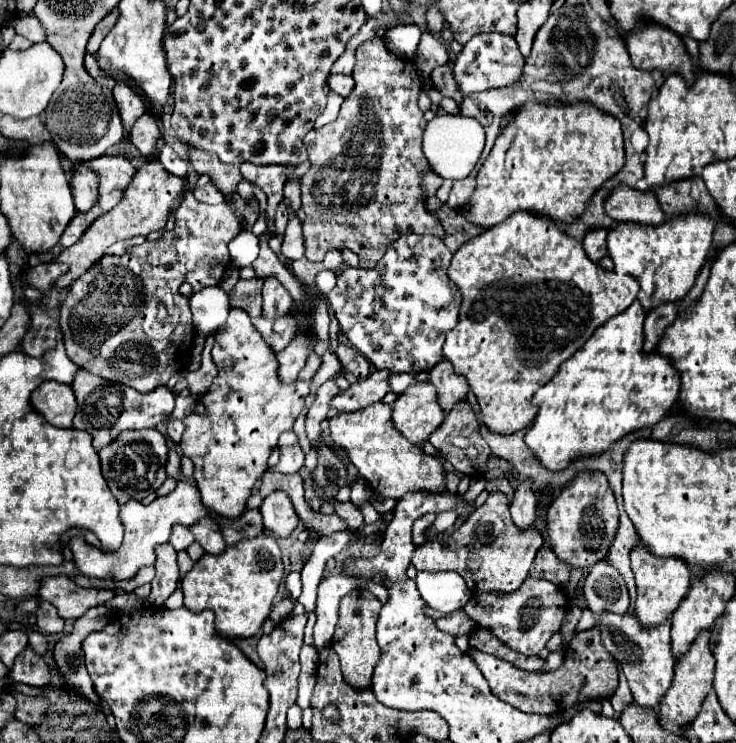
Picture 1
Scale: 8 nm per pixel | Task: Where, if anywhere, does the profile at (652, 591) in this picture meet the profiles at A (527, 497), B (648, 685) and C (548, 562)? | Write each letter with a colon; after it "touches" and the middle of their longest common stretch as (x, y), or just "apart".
A: apart
B: touches (648, 628)
C: apart

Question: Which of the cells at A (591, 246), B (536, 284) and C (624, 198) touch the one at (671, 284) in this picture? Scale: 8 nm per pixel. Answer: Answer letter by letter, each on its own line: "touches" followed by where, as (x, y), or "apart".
A: touches (606, 243)
B: touches (630, 276)
C: touches (641, 223)

